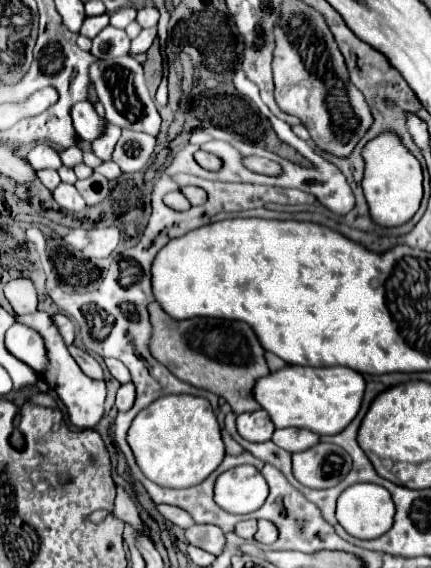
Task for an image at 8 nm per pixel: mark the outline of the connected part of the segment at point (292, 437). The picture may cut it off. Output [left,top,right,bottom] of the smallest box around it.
[273,428,319,454]

